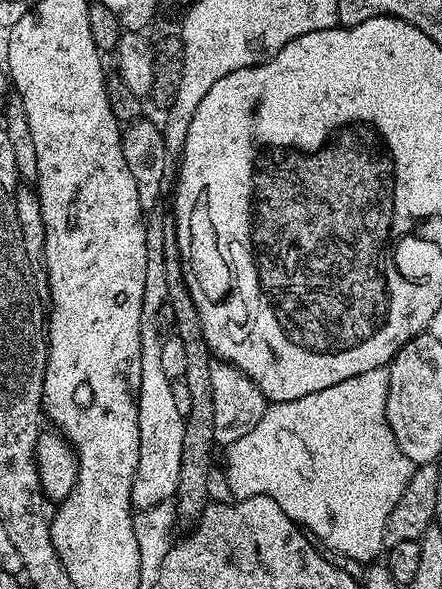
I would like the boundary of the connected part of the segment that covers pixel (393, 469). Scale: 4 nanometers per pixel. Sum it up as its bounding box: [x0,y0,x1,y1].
[226,368,413,564]

